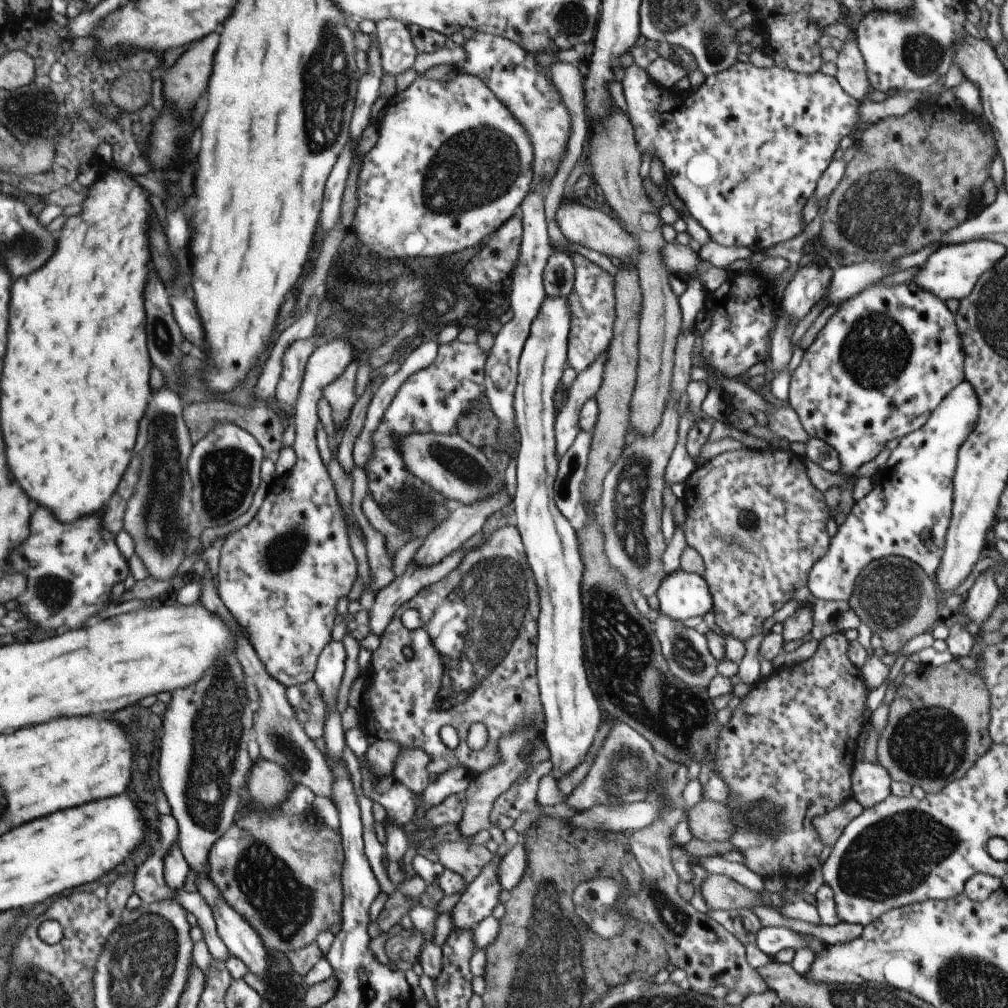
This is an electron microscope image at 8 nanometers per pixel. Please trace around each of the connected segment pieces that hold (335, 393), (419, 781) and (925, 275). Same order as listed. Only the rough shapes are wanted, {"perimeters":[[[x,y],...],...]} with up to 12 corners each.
{"perimeters":[[[357,365],[324,388],[336,427],[356,405]],[[401,749],[391,775],[412,793],[431,780],[421,749]],[[987,239],[941,245],[912,281],[941,300],[967,298],[1004,258]]]}

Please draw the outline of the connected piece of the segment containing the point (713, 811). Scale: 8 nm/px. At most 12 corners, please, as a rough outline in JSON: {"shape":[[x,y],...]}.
{"shape":[[702,798],[685,816],[692,838],[723,842],[735,830],[723,803]]}

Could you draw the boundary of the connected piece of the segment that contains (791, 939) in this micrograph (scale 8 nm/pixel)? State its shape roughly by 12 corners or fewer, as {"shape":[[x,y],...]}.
{"shape":[[761,927],[755,946],[768,957],[786,949],[811,949],[825,946],[785,927]]}

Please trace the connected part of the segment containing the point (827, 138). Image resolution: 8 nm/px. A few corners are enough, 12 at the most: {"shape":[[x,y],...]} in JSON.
{"shape":[[735,61],[696,92],[623,69],[645,164],[724,247],[761,253],[860,102]]}

